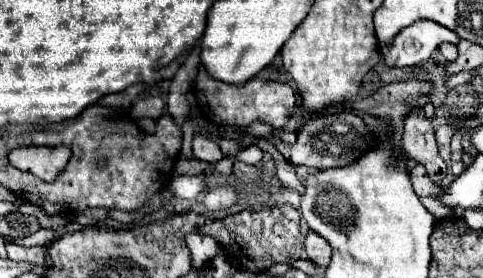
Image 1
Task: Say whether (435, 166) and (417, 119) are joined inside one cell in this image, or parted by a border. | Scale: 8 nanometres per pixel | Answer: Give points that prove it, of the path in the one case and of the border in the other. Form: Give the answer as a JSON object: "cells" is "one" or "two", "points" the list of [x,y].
{"cells":"one","points":[[414,150],[411,128]]}

